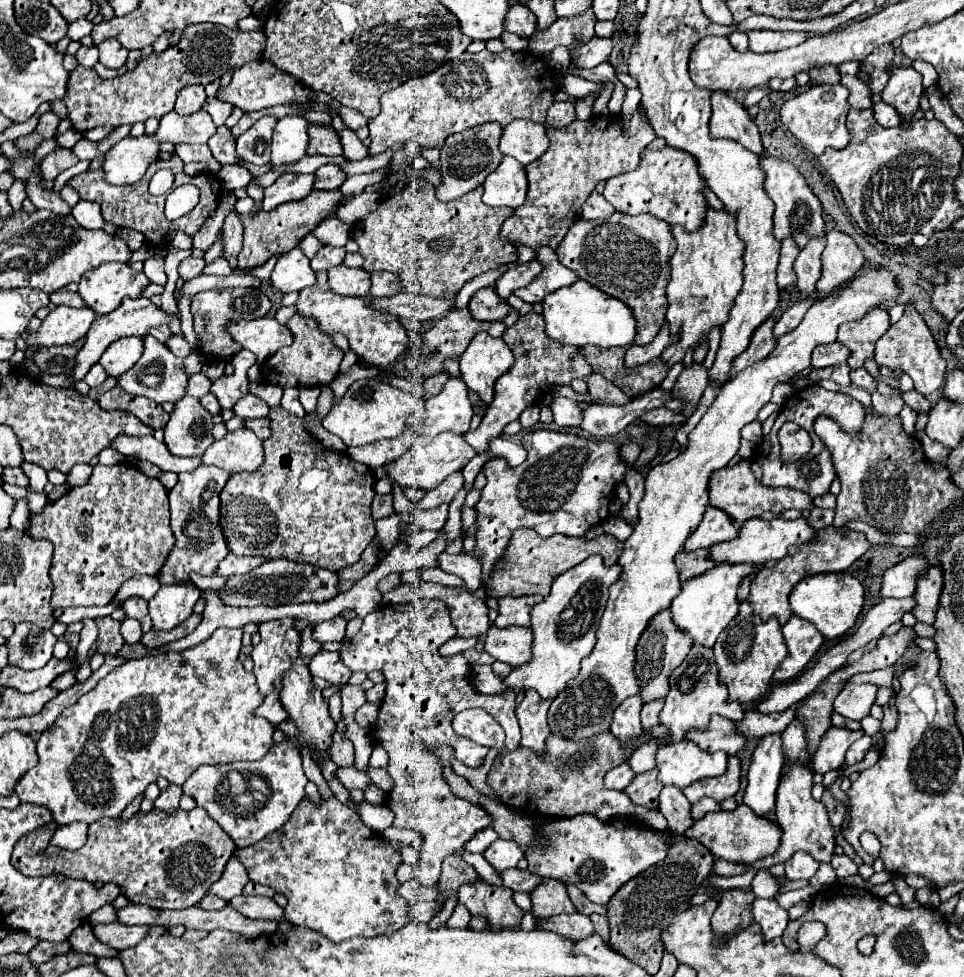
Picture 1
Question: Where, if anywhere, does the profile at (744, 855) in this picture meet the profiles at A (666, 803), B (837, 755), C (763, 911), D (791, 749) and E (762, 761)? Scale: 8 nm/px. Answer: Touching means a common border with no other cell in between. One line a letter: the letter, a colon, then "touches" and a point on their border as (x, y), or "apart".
A: touches (688, 827)
B: apart
C: apart
D: touches (778, 845)
E: touches (753, 812)

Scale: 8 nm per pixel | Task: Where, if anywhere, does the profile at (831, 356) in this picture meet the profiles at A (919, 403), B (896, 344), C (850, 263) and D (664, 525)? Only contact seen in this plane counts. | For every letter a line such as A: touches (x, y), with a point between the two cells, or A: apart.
A: apart
B: apart
C: apart
D: touches (816, 347)

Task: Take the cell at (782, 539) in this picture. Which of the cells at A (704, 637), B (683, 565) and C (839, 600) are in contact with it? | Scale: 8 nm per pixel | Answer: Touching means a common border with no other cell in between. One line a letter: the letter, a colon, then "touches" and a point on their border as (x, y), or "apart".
A: touches (742, 563)
B: touches (713, 558)
C: apart

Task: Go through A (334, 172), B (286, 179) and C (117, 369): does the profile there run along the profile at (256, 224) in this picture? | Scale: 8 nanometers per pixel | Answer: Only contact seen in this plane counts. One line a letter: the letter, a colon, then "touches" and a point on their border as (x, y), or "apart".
A: touches (326, 189)
B: touches (287, 201)
C: apart

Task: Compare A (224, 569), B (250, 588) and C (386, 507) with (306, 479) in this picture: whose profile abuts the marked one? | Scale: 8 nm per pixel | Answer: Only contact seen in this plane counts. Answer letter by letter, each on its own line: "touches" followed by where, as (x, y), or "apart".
A: touches (249, 555)
B: touches (303, 562)
C: touches (370, 507)

